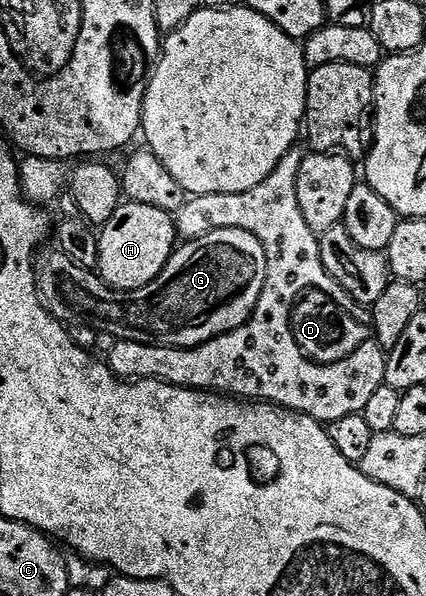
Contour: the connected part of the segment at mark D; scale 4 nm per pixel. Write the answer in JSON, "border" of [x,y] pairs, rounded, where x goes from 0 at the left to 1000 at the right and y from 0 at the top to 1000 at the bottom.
{"border":[[[702,245],[681,248],[669,258],[669,265],[660,265],[660,272],[650,272],[650,285],[641,285],[641,292],[631,292],[631,299],[622,299],[622,305],[613,305],[613,312],[594,312],[594,319],[575,319],[566,326],[448,329],[439,344],[423,356],[408,357],[413,391],[474,393],[500,383],[577,383],[585,393],[594,393],[594,399],[603,399],[603,406],[613,406],[627,435],[627,458],[622,460],[617,492],[589,532],[556,554],[533,557],[526,564],[512,564],[479,577],[465,577],[458,584],[376,584],[371,577],[270,570],[263,576],[261,592],[246,597],[246,609],[272,631],[282,631],[289,638],[383,638],[392,644],[411,644],[420,651],[462,651],[481,658],[509,658],[545,668],[568,668],[582,674],[653,678],[660,685],[716,695],[761,715],[782,710],[791,701],[845,696],[857,688],[857,680],[866,676],[866,666],[901,644],[904,614],[908,612],[904,586],[880,572],[866,555],[871,550],[869,522],[854,512],[840,510],[829,500],[819,500],[819,493],[810,493],[810,487],[800,487],[800,480],[791,480],[791,473],[782,473],[782,466],[772,466],[772,453],[763,453],[763,446],[754,440],[749,396],[730,384],[725,372],[716,372],[716,359],[707,359],[707,339],[697,339],[697,299],[716,260],[714,250],[707,252],[707,248]]]}

